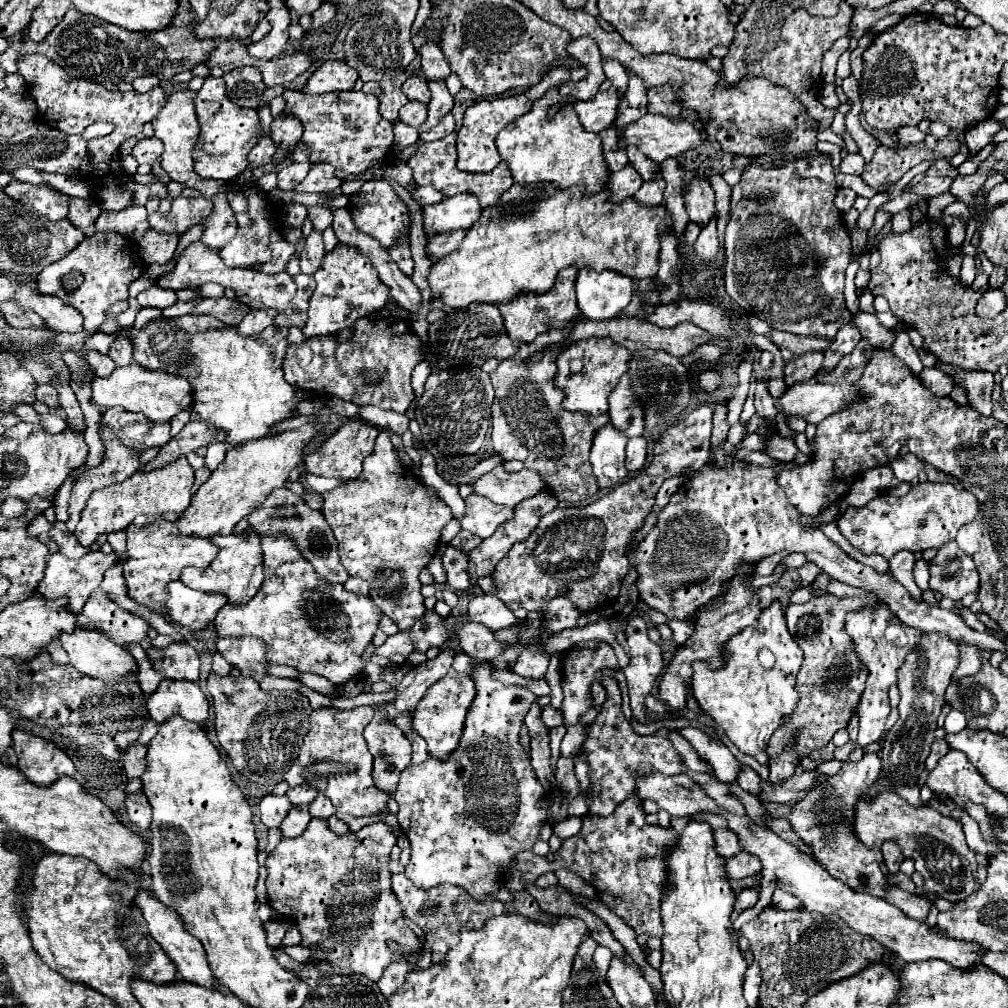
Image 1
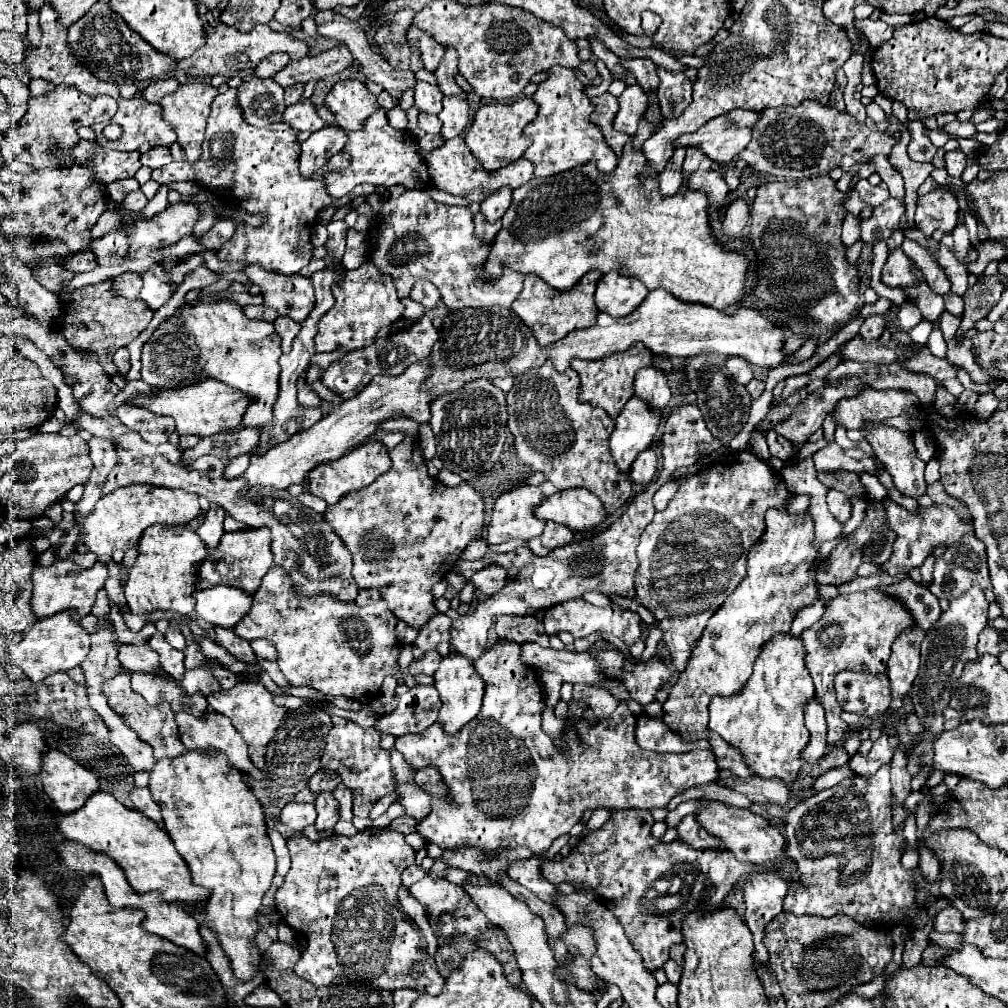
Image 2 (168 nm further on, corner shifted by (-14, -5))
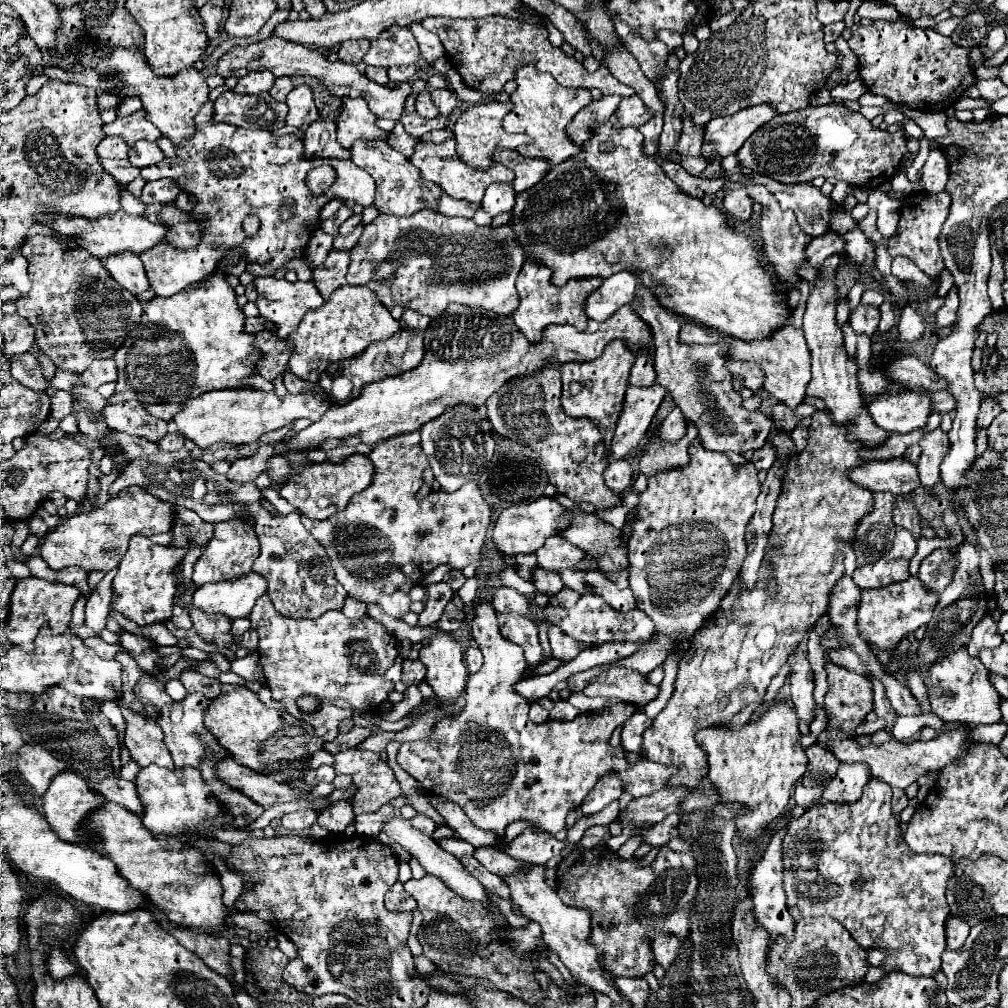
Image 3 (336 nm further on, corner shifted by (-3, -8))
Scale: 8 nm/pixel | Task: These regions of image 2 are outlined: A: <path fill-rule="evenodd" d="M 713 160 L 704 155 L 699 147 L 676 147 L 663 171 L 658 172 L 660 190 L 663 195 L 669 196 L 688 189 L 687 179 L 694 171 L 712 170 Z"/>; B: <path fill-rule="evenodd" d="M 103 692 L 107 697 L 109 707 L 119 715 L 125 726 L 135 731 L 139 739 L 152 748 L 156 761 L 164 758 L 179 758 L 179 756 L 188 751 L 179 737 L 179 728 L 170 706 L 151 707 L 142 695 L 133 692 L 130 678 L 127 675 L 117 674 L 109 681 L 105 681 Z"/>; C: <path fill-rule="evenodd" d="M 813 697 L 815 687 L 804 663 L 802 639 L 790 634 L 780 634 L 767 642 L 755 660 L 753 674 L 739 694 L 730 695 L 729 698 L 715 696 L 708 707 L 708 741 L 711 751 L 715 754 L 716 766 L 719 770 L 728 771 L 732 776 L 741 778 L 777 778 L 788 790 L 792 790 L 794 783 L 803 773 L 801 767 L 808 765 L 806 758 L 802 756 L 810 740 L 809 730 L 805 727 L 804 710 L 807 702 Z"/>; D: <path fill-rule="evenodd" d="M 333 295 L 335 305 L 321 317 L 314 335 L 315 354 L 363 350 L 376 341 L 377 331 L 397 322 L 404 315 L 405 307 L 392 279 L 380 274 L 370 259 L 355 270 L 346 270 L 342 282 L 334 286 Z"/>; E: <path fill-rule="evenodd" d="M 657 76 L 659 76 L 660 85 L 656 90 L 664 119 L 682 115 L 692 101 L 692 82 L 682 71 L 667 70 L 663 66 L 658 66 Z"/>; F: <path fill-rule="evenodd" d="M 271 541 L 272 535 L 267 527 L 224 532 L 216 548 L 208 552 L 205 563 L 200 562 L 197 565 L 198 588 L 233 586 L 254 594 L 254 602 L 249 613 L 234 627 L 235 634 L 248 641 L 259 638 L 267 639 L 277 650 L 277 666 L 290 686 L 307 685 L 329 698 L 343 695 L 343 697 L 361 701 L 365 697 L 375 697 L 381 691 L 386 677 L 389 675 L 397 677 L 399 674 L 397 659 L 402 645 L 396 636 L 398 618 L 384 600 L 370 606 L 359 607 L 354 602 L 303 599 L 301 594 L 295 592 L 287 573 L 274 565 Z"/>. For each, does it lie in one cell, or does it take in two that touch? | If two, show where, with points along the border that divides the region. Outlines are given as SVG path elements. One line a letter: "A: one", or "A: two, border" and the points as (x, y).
A: two, border (686, 148), (682, 162), (683, 174), (682, 182), (678, 188), (679, 191)
B: one
C: two, border (708, 730), (713, 730), (732, 745), (742, 756), (743, 763), (754, 775)
D: one
E: one
F: two, border (273, 564), (262, 576), (258, 589), (253, 593)

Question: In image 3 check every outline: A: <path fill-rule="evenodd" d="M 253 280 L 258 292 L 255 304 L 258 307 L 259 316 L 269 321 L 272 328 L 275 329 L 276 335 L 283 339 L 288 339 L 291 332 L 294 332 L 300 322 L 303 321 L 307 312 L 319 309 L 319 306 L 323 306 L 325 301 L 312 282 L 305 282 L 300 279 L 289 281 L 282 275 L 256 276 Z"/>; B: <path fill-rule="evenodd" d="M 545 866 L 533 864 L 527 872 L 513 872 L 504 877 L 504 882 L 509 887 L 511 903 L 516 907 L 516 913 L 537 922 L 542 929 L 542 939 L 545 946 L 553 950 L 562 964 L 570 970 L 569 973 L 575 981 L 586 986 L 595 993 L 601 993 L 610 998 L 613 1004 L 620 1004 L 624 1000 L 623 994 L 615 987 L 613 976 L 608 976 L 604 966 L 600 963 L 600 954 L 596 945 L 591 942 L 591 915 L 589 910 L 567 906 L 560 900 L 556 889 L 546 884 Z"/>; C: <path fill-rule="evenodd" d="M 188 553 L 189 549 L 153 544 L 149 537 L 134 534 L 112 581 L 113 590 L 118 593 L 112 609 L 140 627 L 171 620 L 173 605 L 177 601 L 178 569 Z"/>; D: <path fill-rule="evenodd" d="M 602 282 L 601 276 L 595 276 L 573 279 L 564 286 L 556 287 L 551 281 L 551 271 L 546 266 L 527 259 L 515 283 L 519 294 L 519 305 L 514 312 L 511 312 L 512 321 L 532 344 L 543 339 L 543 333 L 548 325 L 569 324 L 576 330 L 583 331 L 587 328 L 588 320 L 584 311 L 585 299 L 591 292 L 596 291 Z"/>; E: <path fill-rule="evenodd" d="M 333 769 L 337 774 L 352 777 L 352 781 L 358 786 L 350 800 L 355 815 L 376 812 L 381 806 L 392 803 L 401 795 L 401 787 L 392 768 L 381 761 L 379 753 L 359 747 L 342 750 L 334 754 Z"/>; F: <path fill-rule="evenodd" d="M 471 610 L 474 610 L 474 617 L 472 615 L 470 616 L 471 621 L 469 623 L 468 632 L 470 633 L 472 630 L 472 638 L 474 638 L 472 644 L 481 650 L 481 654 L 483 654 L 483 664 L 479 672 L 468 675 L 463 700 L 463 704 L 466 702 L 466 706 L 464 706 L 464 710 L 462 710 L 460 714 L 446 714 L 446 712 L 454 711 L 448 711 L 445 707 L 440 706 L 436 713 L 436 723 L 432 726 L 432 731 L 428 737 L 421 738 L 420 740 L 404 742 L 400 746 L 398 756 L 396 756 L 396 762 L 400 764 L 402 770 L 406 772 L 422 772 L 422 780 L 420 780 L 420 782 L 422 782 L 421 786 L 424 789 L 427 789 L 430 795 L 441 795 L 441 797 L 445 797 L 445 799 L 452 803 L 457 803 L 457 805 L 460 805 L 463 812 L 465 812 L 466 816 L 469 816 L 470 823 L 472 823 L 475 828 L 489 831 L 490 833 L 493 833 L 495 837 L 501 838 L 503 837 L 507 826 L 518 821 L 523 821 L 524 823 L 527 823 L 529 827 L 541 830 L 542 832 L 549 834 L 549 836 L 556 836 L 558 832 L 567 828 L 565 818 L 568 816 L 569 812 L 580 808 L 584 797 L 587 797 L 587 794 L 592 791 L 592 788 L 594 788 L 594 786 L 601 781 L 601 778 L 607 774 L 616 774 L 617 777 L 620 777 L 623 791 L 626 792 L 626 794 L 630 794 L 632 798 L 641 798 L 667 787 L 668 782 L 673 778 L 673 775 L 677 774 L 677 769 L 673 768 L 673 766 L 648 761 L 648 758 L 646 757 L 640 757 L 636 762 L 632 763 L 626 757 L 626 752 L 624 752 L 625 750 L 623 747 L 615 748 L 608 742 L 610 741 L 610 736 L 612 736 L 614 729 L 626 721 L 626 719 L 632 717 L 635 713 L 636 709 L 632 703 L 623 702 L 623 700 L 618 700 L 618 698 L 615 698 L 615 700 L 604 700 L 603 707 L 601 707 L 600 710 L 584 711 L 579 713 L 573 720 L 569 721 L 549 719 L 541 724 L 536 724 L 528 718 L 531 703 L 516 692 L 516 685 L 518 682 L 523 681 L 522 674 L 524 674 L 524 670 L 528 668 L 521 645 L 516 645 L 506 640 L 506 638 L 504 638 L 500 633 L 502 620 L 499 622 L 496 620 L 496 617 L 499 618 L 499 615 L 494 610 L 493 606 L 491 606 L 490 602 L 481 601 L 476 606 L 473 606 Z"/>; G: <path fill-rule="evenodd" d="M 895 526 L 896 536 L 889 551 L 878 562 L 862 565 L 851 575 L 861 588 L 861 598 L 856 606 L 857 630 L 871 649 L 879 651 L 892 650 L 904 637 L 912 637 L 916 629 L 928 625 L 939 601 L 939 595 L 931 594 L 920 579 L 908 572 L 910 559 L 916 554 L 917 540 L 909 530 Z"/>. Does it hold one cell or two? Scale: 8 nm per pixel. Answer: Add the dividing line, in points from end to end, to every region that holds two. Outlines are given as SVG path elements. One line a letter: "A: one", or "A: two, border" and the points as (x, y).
A: one
B: one
C: one
D: one
E: one
F: one
G: two, border (910, 576), (881, 587), (861, 589)

